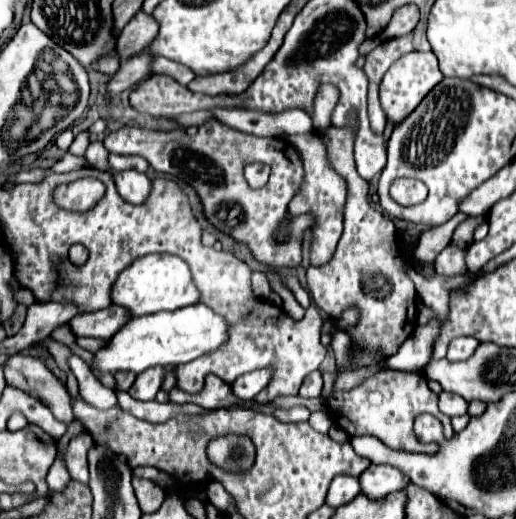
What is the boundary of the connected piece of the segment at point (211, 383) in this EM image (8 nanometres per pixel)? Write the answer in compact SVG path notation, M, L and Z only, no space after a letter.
M208 374L204 388L196 394L188 394L180 388L172 388L170 390L170 402L176 404L196 404L204 410L218 410L218 408L248 408L248 410L258 410L262 408L262 404L258 404L256 400L250 402L242 402L234 396L232 388L222 382L218 376Z

